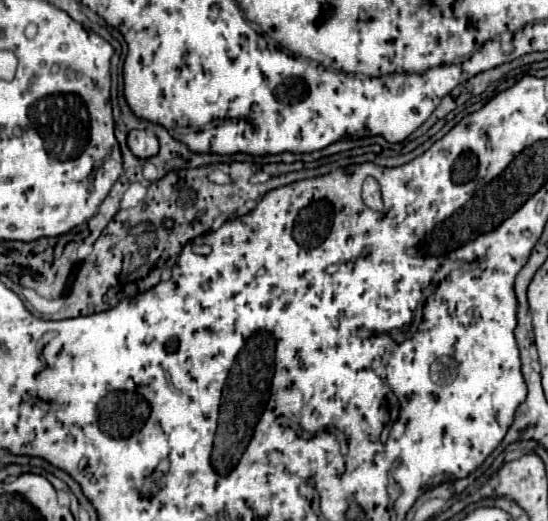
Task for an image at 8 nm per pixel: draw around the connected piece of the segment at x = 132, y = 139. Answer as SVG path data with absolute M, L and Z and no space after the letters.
M131 130L127 144L133 150L133 154L137 154L137 158L143 158L143 160L147 160L159 152L157 138L149 136L145 130Z

